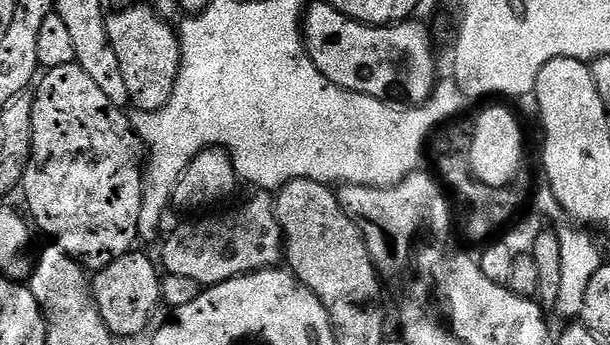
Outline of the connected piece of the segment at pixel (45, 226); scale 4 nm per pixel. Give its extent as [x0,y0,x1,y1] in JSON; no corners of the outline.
[21,64,145,270]

